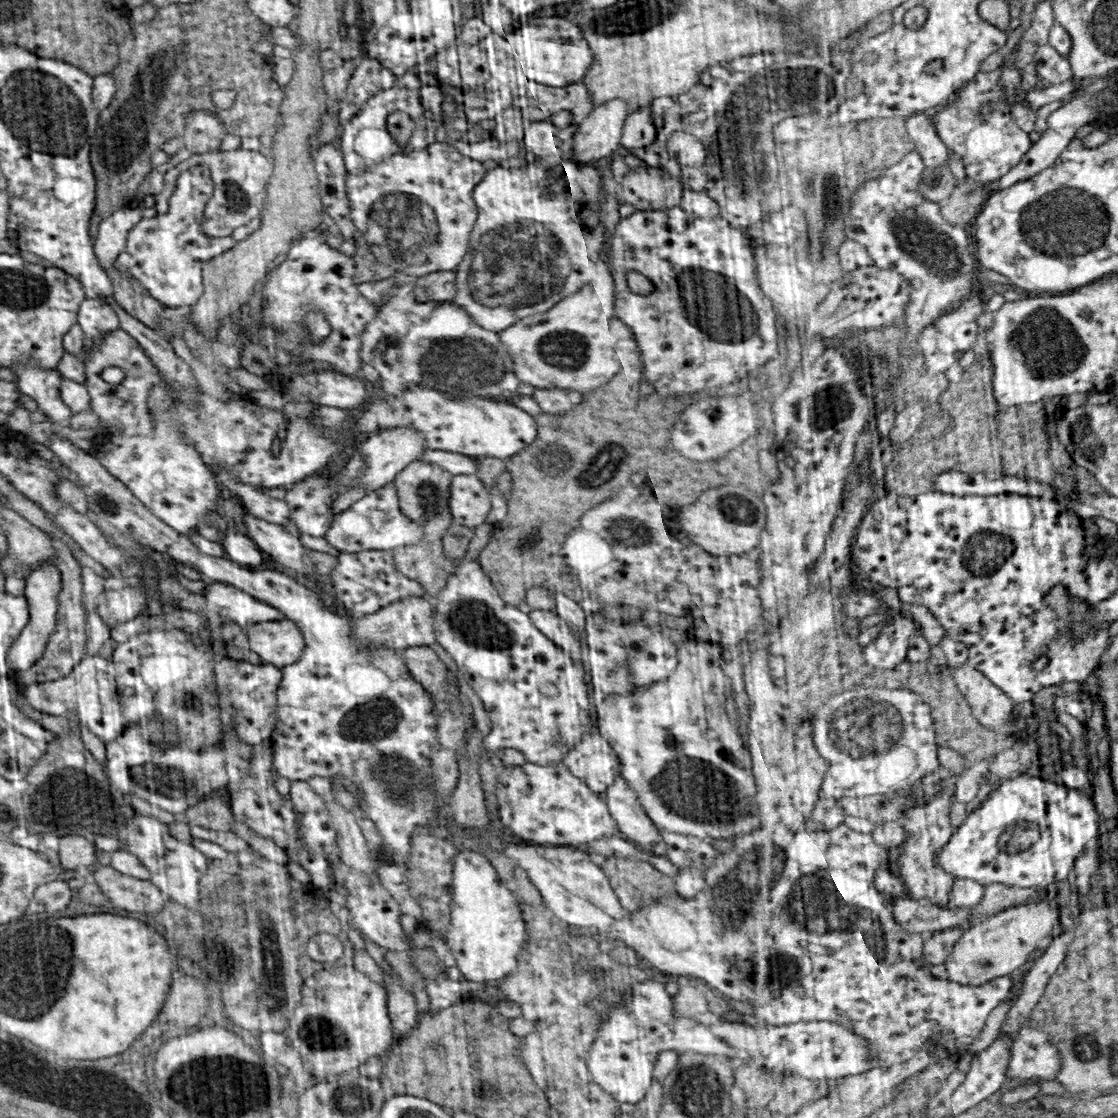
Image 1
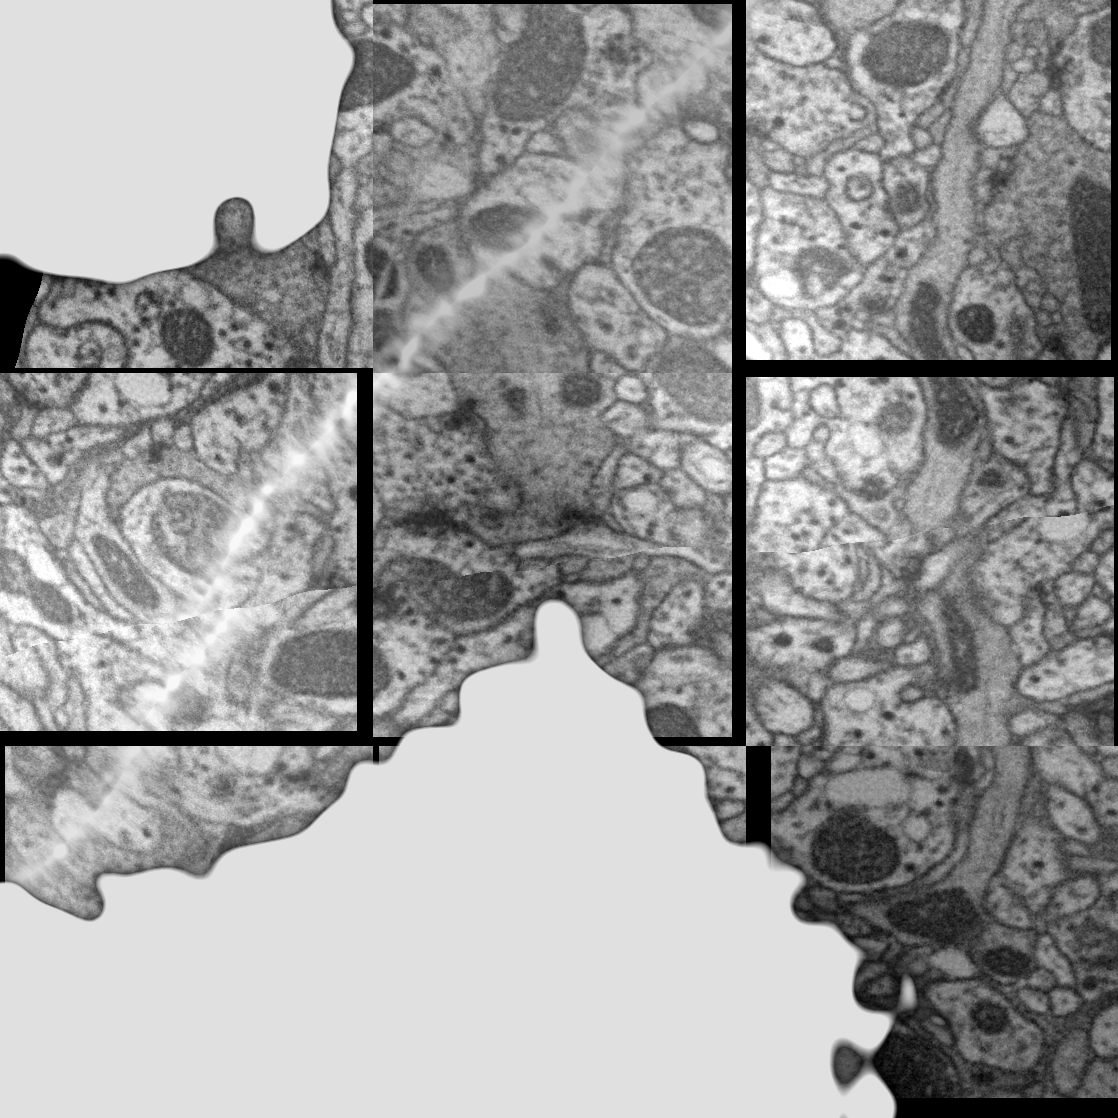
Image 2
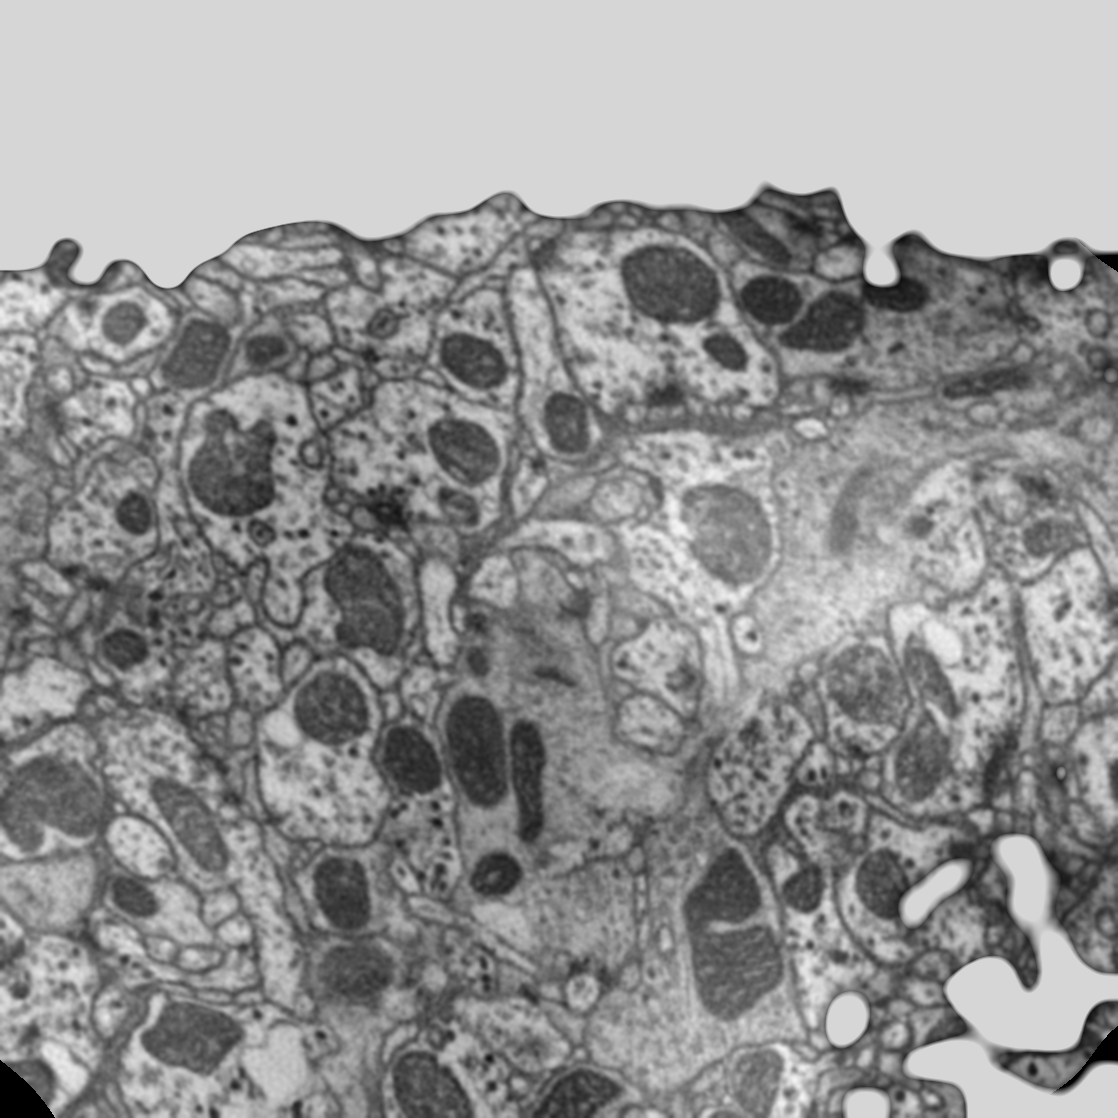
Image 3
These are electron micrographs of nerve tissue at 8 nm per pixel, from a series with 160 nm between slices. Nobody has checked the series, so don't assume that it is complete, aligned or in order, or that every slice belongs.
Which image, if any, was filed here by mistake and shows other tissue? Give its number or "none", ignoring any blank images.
none

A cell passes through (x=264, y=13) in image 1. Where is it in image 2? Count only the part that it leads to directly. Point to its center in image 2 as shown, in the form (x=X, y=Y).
(x=1002, y=126)

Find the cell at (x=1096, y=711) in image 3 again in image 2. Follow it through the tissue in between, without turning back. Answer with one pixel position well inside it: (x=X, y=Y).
(x=18, y=714)

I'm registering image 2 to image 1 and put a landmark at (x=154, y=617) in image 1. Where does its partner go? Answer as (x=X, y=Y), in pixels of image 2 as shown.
(x=925, y=744)

